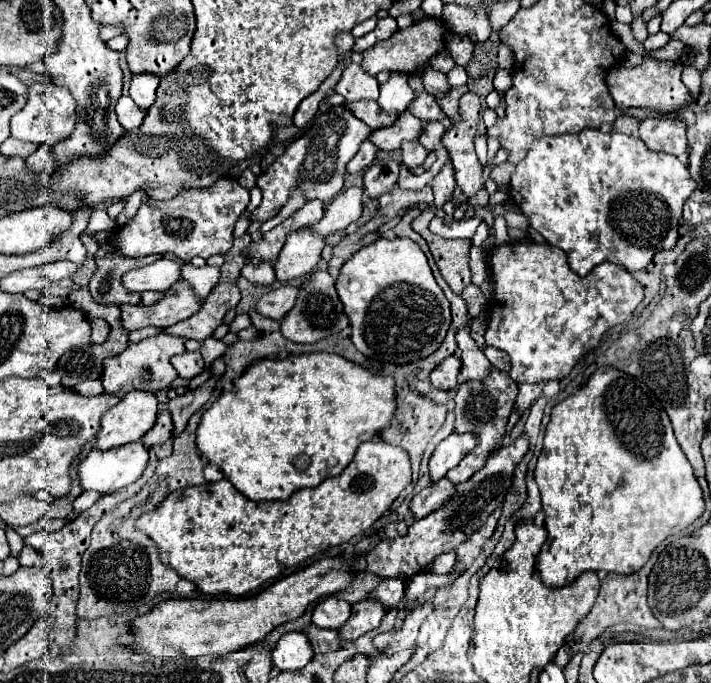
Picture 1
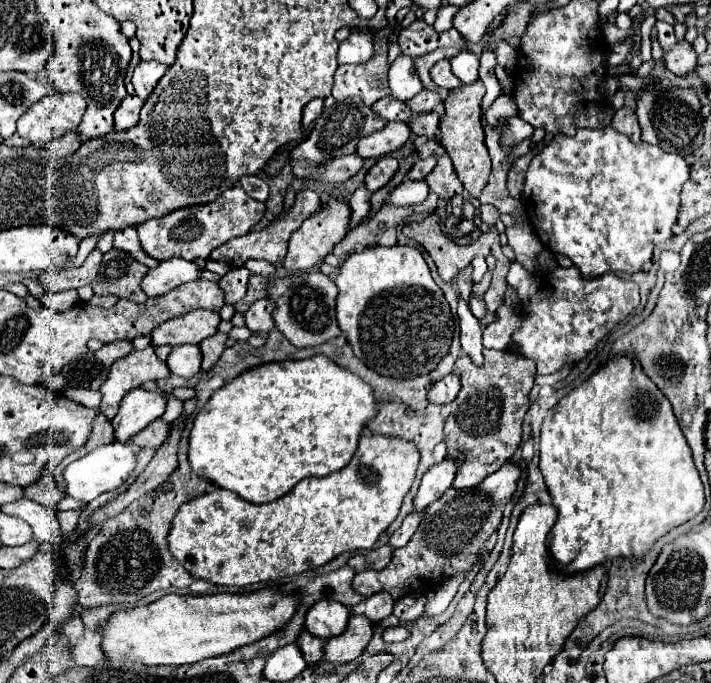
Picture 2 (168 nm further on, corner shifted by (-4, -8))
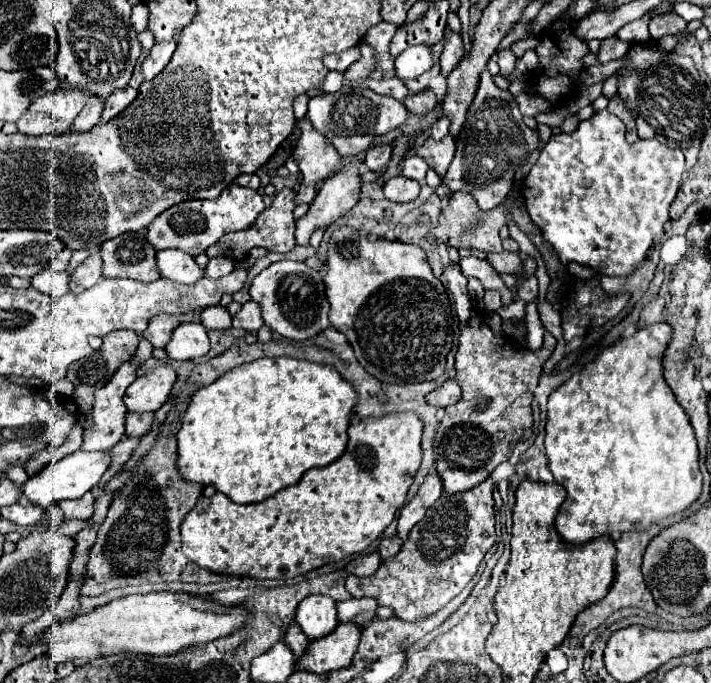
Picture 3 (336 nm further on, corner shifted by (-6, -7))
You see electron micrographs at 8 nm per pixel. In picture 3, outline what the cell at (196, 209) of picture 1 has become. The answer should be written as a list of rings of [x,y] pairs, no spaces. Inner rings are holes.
[[[231,183],[231,187],[227,187],[227,191],[219,195],[219,199],[183,201],[163,211],[147,227],[147,239],[153,243],[155,249],[181,249],[195,257],[199,253],[205,253],[205,249],[211,247],[211,243],[217,243],[219,237],[223,237],[225,233],[247,229],[263,209],[265,209],[265,203],[259,191],[243,189],[237,183]]]

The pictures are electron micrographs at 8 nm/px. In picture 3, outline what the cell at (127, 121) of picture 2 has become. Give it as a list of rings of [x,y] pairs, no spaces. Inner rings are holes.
[[[129,85],[123,87],[123,89],[119,89],[119,91],[113,91],[113,93],[107,97],[107,101],[105,101],[105,109],[103,109],[101,121],[107,123],[107,121],[113,119],[115,115],[119,115],[135,97],[137,97],[137,89],[133,89],[133,87],[129,87]]]

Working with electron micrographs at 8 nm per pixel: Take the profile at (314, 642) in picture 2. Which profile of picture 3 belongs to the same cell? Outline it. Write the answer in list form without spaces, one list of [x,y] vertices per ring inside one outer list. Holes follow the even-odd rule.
[[[293,621],[293,623],[287,627],[287,631],[285,631],[283,643],[287,643],[287,645],[289,645],[289,649],[293,651],[293,655],[295,655],[295,657],[301,657],[301,655],[305,653],[307,645],[309,645],[309,639],[303,635],[301,627]]]

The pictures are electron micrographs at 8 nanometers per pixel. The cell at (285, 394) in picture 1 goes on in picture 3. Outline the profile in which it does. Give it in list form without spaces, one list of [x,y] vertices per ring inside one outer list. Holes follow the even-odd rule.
[[[291,357],[239,365],[191,397],[187,413],[181,419],[181,429],[177,431],[179,475],[199,485],[213,485],[235,503],[265,501],[277,491],[295,485],[311,467],[329,465],[343,455],[353,407],[353,387],[331,365]]]

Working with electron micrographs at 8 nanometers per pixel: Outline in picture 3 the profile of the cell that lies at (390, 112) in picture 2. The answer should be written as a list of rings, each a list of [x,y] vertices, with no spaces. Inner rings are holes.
[[[397,77],[381,79],[381,81],[377,81],[377,79],[365,79],[365,81],[363,81],[363,85],[365,85],[365,87],[369,87],[369,89],[373,89],[375,93],[391,95],[391,97],[395,97],[397,101],[403,101],[403,99],[409,95],[409,91],[407,91],[405,83],[403,83],[403,81],[399,81]]]

